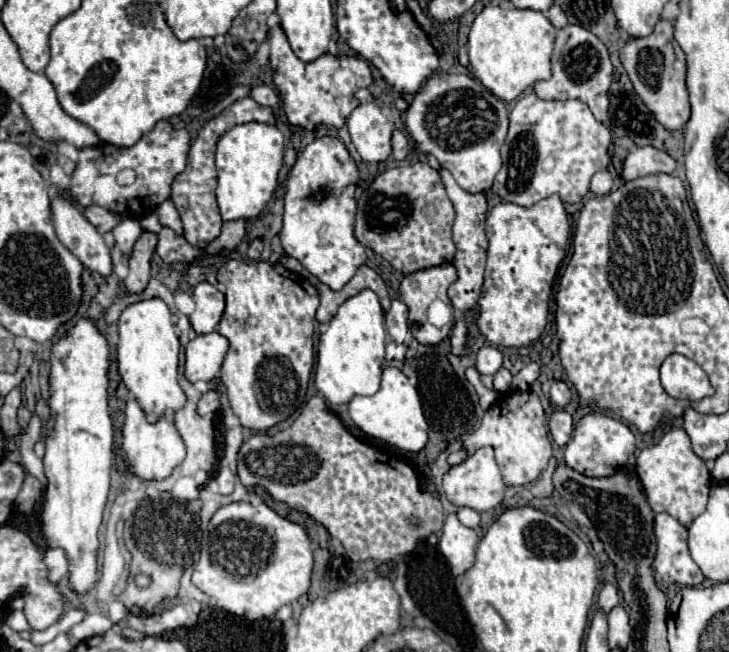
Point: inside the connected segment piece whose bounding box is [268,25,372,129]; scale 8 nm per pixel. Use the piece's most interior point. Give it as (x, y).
(319, 93)

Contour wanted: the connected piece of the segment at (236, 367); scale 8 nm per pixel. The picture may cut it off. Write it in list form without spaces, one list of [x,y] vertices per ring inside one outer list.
[[[226,261],[218,269],[218,283],[226,287],[226,311],[218,333],[230,341],[220,381],[240,423],[248,429],[268,431],[286,421],[304,403],[315,365],[312,337],[317,323],[318,291],[308,279],[268,261]]]

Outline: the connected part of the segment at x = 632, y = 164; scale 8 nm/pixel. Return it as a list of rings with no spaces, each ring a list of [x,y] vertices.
[[[634,147],[622,165],[622,179],[632,181],[638,177],[654,175],[654,173],[672,173],[676,169],[676,161],[654,147]]]

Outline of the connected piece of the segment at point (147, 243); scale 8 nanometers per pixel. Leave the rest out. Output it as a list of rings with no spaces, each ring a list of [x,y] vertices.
[[[144,231],[136,241],[134,251],[130,255],[130,273],[124,279],[124,291],[134,295],[142,293],[150,281],[150,257],[156,247],[156,233]]]

